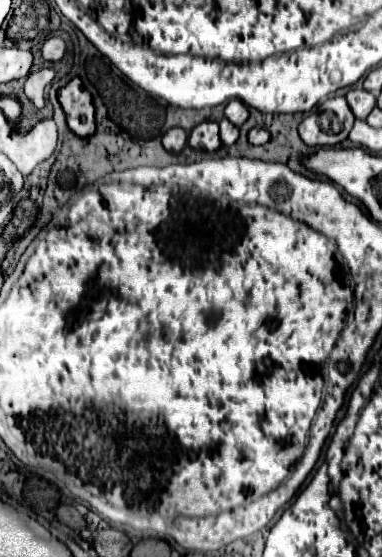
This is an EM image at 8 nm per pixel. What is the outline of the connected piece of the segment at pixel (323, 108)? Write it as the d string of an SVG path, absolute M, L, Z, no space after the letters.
M343 96L323 100L315 110L299 124L299 136L307 146L337 146L347 140L355 116Z

